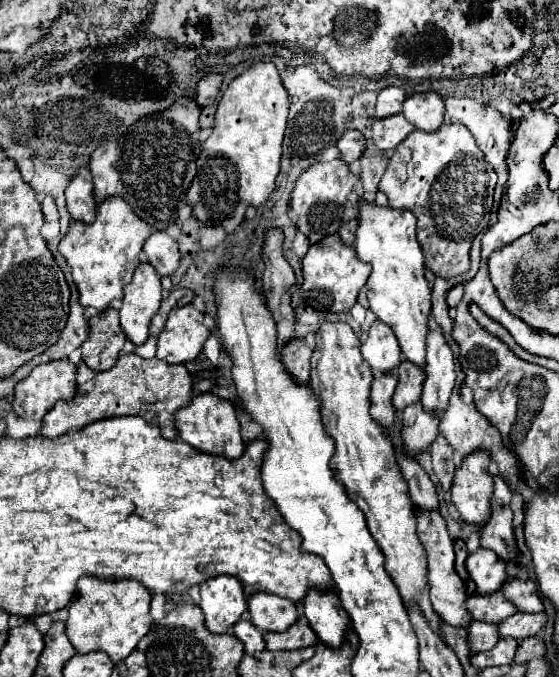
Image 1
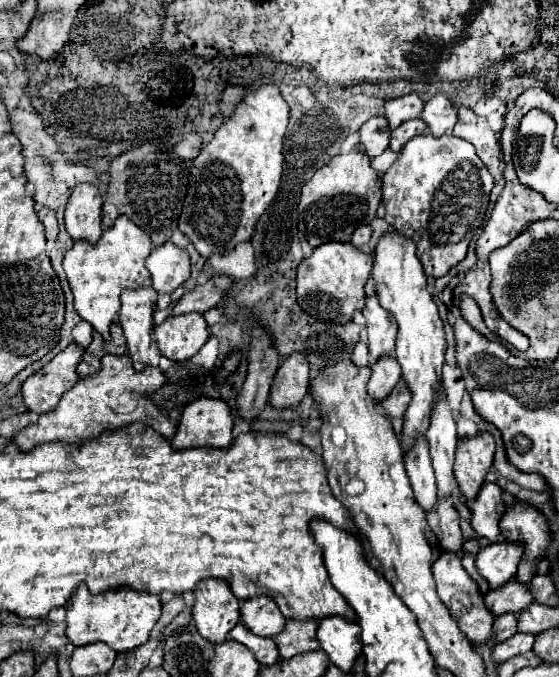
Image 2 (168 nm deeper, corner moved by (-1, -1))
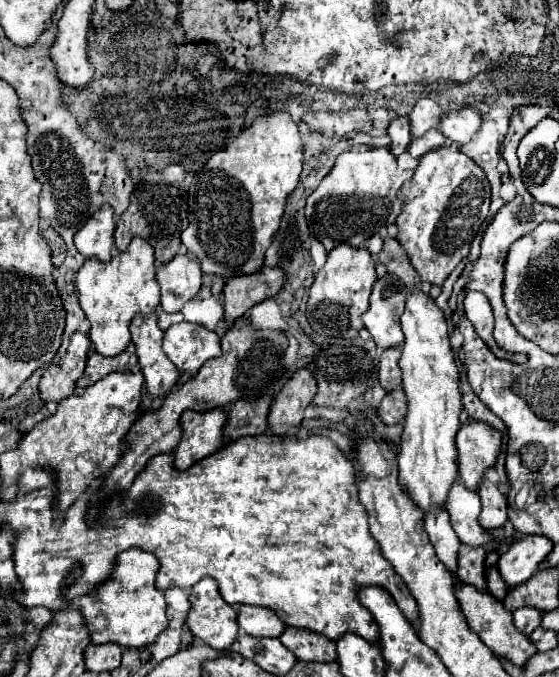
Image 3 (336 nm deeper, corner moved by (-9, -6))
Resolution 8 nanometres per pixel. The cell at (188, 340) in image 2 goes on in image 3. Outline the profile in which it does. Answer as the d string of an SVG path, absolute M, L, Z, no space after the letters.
M176 323L164 333L162 349L168 359L186 373L196 373L208 359L220 357L220 337L196 323Z

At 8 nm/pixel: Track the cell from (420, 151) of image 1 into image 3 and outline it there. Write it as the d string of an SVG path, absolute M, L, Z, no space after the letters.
M446 145L422 157L418 171L402 185L398 197L402 199L404 213L396 219L396 239L422 281L442 285L452 269L468 255L470 243L488 215L490 185L486 175L460 149Z

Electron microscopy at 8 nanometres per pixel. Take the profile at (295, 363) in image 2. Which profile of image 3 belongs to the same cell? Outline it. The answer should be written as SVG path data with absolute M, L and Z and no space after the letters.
M308 369L296 371L270 407L268 429L274 435L284 437L286 431L300 427L304 419L304 409L312 403L314 395L316 395L314 375Z

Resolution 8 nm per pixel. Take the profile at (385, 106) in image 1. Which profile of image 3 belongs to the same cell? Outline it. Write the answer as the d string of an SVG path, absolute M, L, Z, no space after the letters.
M420 99L408 117L410 117L410 127L412 127L412 137L422 137L426 131L438 127L442 109L432 99Z

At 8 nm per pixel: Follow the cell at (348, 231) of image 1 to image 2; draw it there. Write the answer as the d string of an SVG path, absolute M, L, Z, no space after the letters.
M362 224L362 226L358 226L358 228L354 230L354 234L352 234L352 238L350 238L350 244L354 244L356 248L360 248L362 244L366 244L366 242L370 240L370 236L372 236L370 226Z

